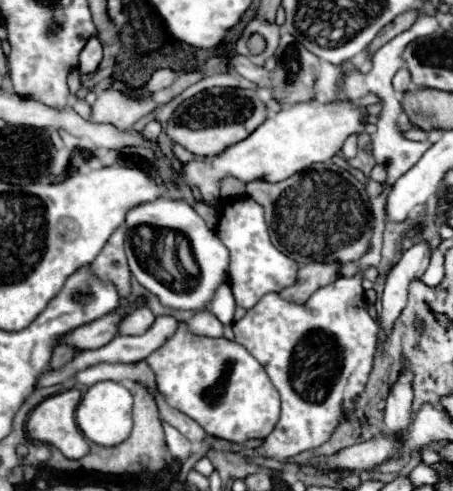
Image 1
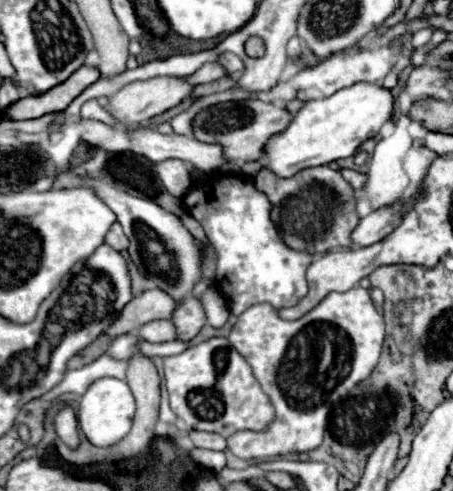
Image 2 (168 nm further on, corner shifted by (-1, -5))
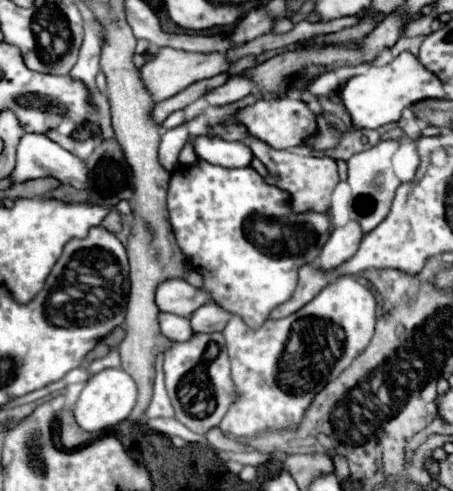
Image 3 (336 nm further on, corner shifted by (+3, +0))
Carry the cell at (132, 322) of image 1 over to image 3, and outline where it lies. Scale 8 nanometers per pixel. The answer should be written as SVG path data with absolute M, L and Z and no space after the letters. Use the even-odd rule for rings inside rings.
M160 313L158 323L160 323L162 335L172 339L172 341L188 341L194 335L192 329L188 327L186 317L178 317L178 315L172 315L172 313Z

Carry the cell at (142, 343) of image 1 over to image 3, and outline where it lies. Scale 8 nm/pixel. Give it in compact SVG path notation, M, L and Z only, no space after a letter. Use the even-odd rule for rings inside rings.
M206 303L202 307L198 307L190 317L190 327L194 333L214 333L214 331L222 331L224 325L228 323L230 313L224 311L218 303Z

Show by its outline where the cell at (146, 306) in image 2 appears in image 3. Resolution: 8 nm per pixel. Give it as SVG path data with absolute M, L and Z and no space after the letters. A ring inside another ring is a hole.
M166 279L156 289L158 309L180 317L192 315L192 311L196 311L196 307L204 305L208 299L210 297L204 289L196 289L184 279Z

